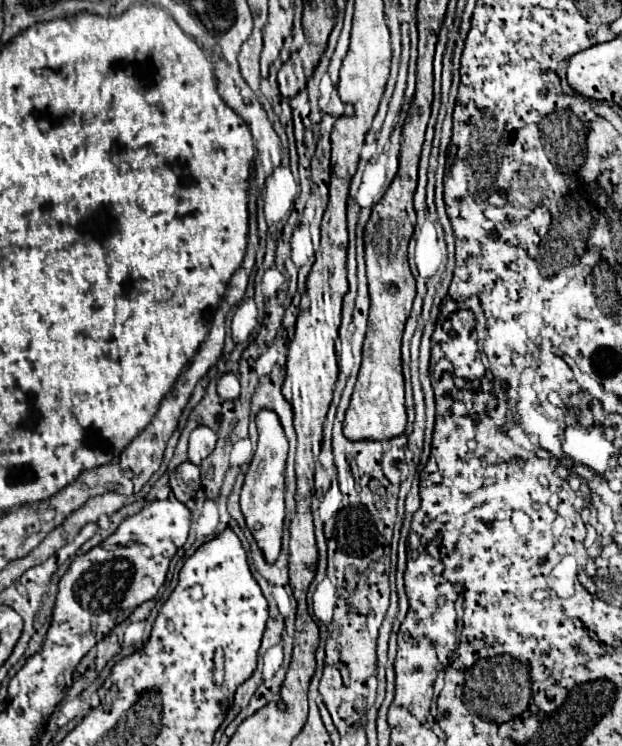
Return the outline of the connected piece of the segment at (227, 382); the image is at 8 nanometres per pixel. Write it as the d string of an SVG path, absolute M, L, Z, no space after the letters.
M224 374L216 385L218 395L228 401L234 401L240 394L240 383L234 374Z

